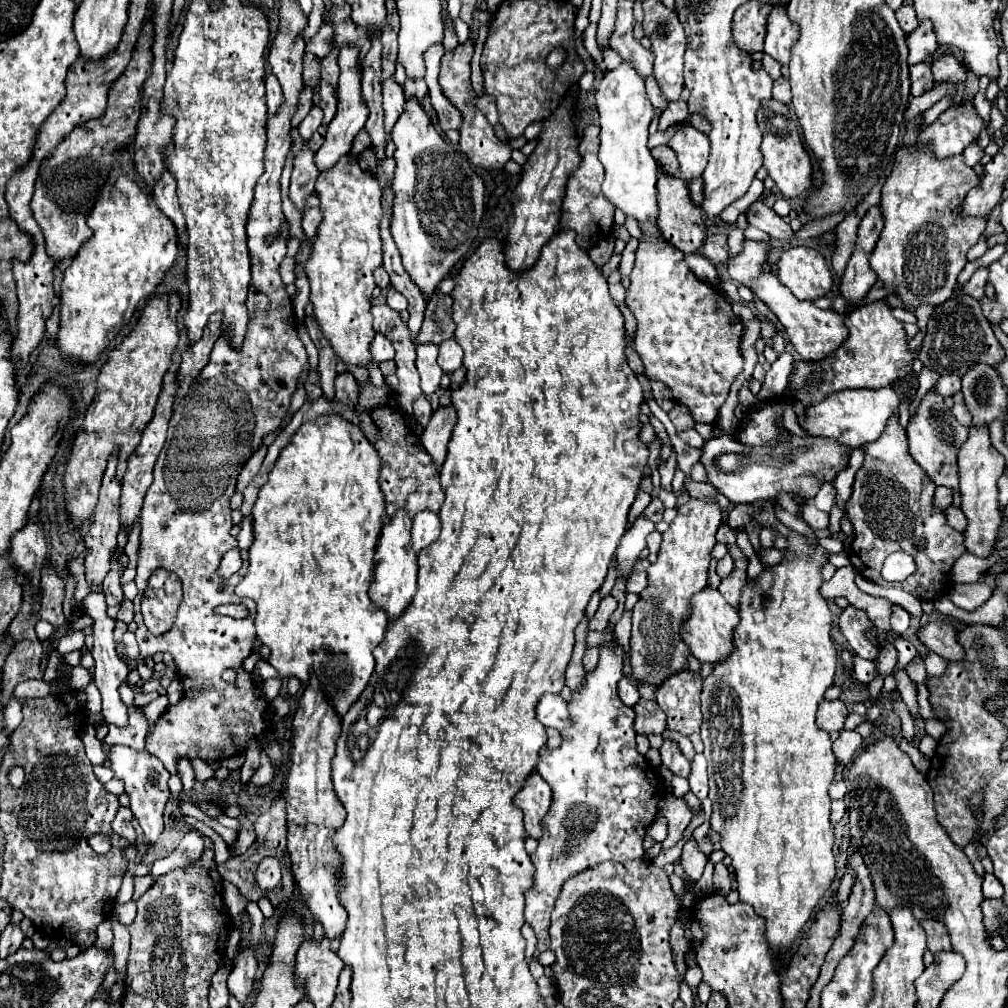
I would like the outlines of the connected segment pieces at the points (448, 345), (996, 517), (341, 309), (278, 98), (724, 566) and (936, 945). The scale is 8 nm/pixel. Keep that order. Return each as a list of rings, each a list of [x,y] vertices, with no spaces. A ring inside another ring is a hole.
[[[450,339],[450,341],[444,341],[440,345],[440,355],[438,355],[438,365],[446,371],[446,373],[452,373],[456,369],[462,367],[462,347]]]
[[[974,427],[974,431],[970,431],[968,441],[962,445],[962,449],[958,451],[958,477],[960,477],[960,499],[962,499],[962,511],[968,519],[968,527],[964,531],[964,543],[966,543],[966,551],[974,553],[982,559],[990,557],[992,551],[996,549],[996,533],[1000,527],[1000,513],[998,513],[998,489],[996,489],[996,481],[998,477],[1004,473],[1004,457],[992,447],[990,443],[990,435],[988,435],[988,427]]]
[[[342,157],[330,171],[322,171],[316,181],[324,221],[318,227],[314,251],[306,263],[310,281],[310,301],[320,331],[346,367],[368,367],[372,361],[370,343],[374,339],[370,297],[376,287],[372,271],[382,265],[382,241],[378,223],[382,217],[380,183],[362,171],[356,161]]]
[[[268,75],[268,79],[265,82],[268,117],[274,117],[276,111],[280,109],[280,105],[284,103],[284,93],[282,93],[281,85],[274,75]]]
[[[726,555],[724,559],[718,561],[718,565],[716,565],[716,573],[718,573],[722,579],[728,577],[732,571],[734,571],[734,559],[732,559],[730,555]]]
[[[920,921],[922,929],[926,931],[926,937],[928,937],[928,949],[932,953],[938,953],[938,951],[950,951],[950,937],[946,935],[946,927],[942,927],[942,923],[938,921]]]

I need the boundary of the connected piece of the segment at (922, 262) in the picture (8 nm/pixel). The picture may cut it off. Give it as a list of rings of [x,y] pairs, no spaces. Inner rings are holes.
[[[920,117],[908,123],[904,133],[904,149],[898,153],[894,171],[882,187],[880,203],[884,213],[884,229],[870,255],[870,267],[876,273],[878,281],[882,281],[886,289],[892,289],[906,307],[914,309],[918,309],[922,303],[942,305],[952,295],[956,287],[956,277],[966,265],[966,253],[978,241],[978,237],[986,227],[984,219],[968,219],[966,223],[954,219],[954,207],[958,207],[966,191],[970,191],[974,183],[978,183],[978,175],[974,173],[972,167],[966,167],[962,163],[962,155],[950,159],[936,159],[934,155],[930,155],[930,151],[914,151],[918,139],[918,129],[916,129],[918,121]]]

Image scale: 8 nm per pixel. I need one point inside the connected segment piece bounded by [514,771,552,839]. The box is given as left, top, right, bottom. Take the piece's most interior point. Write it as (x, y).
(535, 799)

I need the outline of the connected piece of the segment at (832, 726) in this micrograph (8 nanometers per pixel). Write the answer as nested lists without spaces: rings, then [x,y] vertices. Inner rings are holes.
[[[836,699],[836,701],[822,701],[818,707],[818,715],[816,715],[816,725],[828,733],[832,731],[842,731],[844,729],[844,721],[848,717],[848,709],[846,705]]]

